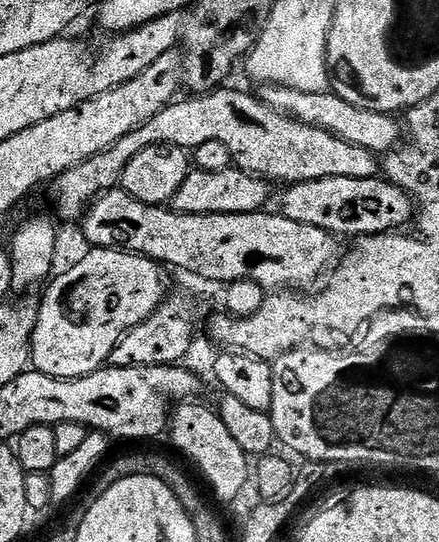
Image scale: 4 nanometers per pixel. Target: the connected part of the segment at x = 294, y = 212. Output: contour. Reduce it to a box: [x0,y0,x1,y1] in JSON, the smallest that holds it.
[280,177,415,237]

